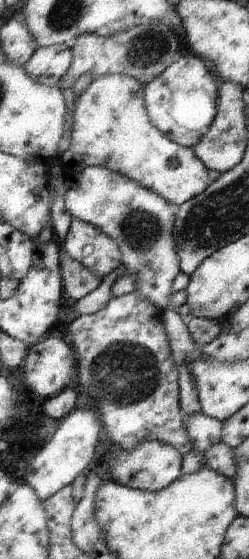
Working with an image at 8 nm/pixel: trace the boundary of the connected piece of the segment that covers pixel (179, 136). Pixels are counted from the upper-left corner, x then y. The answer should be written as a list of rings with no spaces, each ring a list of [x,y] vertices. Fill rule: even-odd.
[[[192,52],[182,54],[143,88],[146,110],[153,125],[165,134],[166,138],[191,149],[198,144],[196,140],[206,134],[217,113],[220,82],[207,69],[205,61]]]

